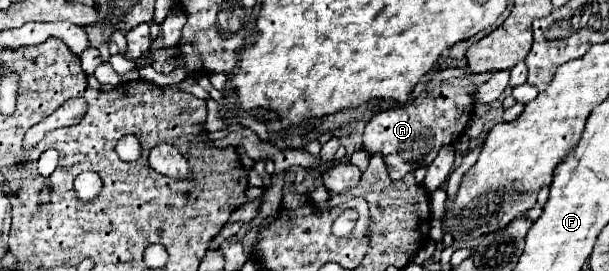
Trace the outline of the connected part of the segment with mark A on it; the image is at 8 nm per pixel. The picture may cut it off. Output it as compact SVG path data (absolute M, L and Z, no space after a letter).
M448 67L436 71L432 81L416 97L414 103L380 111L366 123L364 149L370 155L384 155L392 179L402 179L406 173L418 167L428 167L440 147L454 143L464 133L474 111L474 93L490 77L490 71L472 73L468 71L468 67Z

